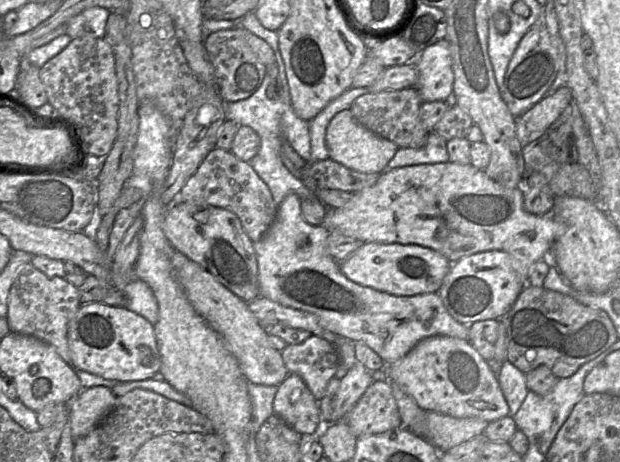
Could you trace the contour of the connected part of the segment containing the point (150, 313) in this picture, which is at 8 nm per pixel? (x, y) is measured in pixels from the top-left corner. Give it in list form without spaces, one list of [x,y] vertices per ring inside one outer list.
[[[133,279],[123,289],[128,310],[142,316],[151,324],[158,320],[158,303],[151,288],[139,279]]]

